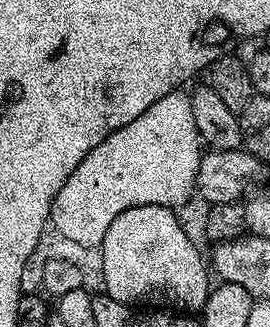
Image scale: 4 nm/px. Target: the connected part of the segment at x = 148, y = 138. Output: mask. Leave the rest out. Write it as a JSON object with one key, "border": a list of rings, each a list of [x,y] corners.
{"border":[[[179,90],[170,92],[160,102],[148,106],[140,118],[128,122],[128,126],[117,128],[110,133],[87,154],[72,170],[72,174],[64,186],[60,186],[58,197],[50,211],[49,223],[58,227],[58,232],[66,240],[79,244],[82,248],[97,249],[102,243],[104,234],[108,234],[108,226],[124,210],[132,210],[132,206],[164,206],[177,209],[192,196],[195,165],[190,164],[190,136],[198,136],[196,118],[192,118],[192,106],[189,95]]]}

